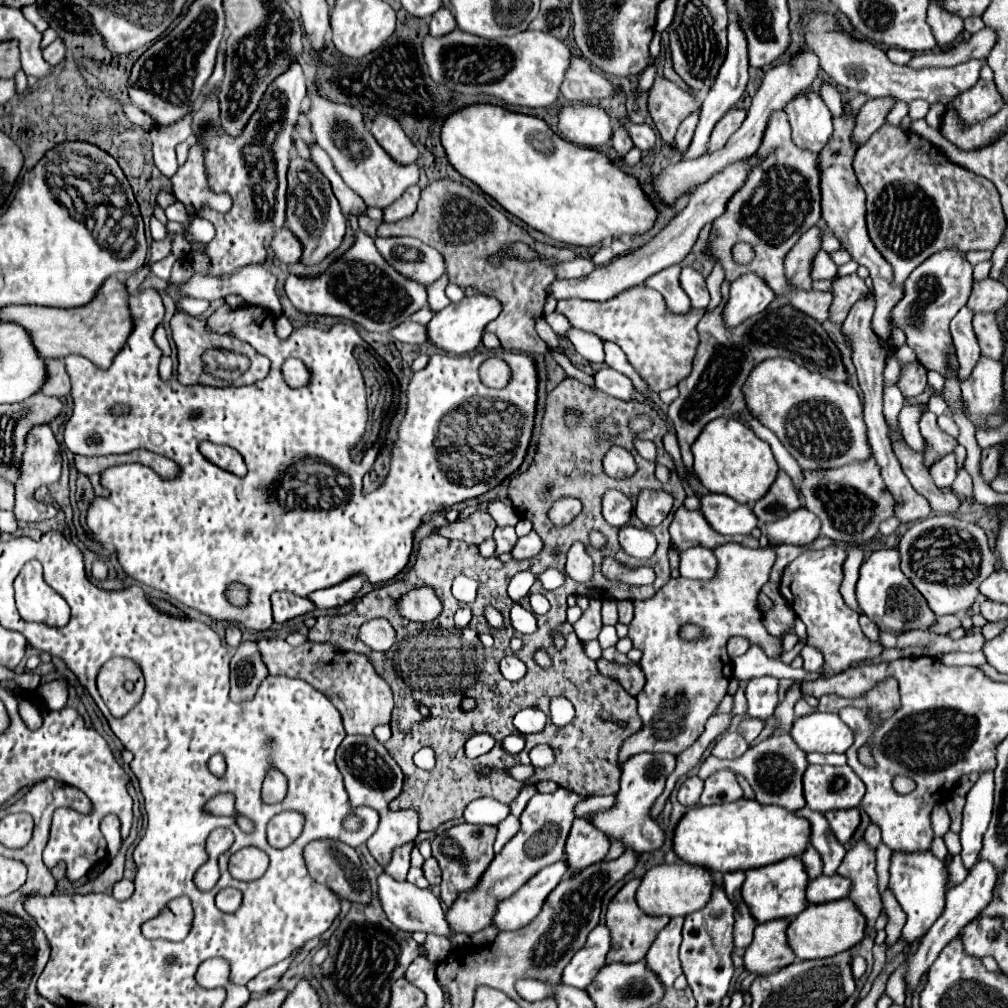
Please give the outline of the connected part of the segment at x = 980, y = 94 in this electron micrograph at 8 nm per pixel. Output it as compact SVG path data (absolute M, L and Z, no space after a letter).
M978 80L976 86L962 92L952 102L952 106L958 110L958 114L964 122L974 124L974 122L980 122L980 120L994 116L1004 106L1004 102L1002 102L994 82Z

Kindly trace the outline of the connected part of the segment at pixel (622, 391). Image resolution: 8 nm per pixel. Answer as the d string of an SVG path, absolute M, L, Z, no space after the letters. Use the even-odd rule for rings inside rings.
M600 368L594 376L596 380L596 388L600 388L602 392L622 398L622 400L632 400L634 398L634 386L630 382L628 376L612 370L612 368Z

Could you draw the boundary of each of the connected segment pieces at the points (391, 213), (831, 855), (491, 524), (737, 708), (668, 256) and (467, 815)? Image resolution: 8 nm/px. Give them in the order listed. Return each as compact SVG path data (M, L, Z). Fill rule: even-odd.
M412 186L404 192L404 196L400 196L400 200L396 200L394 204L390 204L384 210L384 220L386 222L396 222L396 220L404 220L408 216L414 214L416 210L416 202L420 198L420 186Z
M808 806L796 812L796 816L804 816L812 824L812 836L810 844L820 852L824 862L824 874L836 874L846 850L844 846L832 836L832 830L828 828L828 820L824 820L822 812L812 812Z
M474 512L472 516L464 518L460 522L452 522L448 526L438 528L438 534L446 536L450 540L480 544L480 542L492 538L494 528L496 528L496 522L492 520L492 516L488 512Z
M741 680L739 682L739 688L736 694L734 695L734 705L731 711L731 713L734 712L733 715L744 714L747 712L747 700L745 697L745 688L746 688L747 682L748 681L746 680Z
M756 154L748 156L748 160L740 160L740 164L728 164L728 168L724 168L724 172L716 172L716 176L712 176L712 180L706 180L704 184L700 184L700 188L694 188L686 208L680 210L668 222L668 226L654 240L650 240L646 246L642 246L636 252L630 252L626 256L618 256L616 260L612 260L612 264L598 266L588 276L576 278L576 280L554 280L548 286L548 296L556 298L556 300L584 298L584 300L604 302L632 286L642 284L646 278L654 276L656 272L660 272L668 266L680 264L686 258L686 254L690 252L690 248L694 246L702 226L716 220L716 216L720 216L724 212L724 208L728 204L728 196L732 196L732 192L736 192L736 188L740 188L740 184L744 184L744 176L748 176L748 164L756 164L754 158L756 158Z
M478 798L470 802L464 810L464 820L470 824L498 824L508 816L510 808L506 804L496 802L494 798Z

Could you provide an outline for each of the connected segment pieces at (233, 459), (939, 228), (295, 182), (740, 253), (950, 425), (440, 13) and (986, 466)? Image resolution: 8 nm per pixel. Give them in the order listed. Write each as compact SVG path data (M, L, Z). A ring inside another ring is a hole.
M208 441L201 442L199 450L210 462L220 466L222 470L228 470L228 472L232 472L236 476L246 474L246 464L244 464L244 458L240 456L238 450Z
M884 124L878 132L872 134L868 144L858 148L852 166L860 186L866 192L866 226L870 240L892 264L896 284L902 284L916 266L942 248L954 246L962 252L994 250L1004 240L1006 220L996 186L984 176L950 162L944 152L910 130Z
M294 156L288 166L288 210L286 210L286 226L300 238L304 246L302 262L316 264L326 258L332 250L336 250L346 232L346 218L340 212L338 200L332 194L330 182L318 170L312 160L304 160Z
M736 244L736 246L734 246L734 260L736 260L736 262L746 264L746 262L750 262L752 258L754 258L754 252L752 252L752 248L750 248L748 244Z
M942 414L942 416L938 416L938 426L946 432L946 434L950 434L950 436L958 436L958 426L954 424L954 420L948 416L948 414Z
M440 8L440 10L436 10L434 14L432 14L432 18L430 18L430 34L432 36L444 36L444 34L448 34L448 32L452 32L456 28L456 20L454 20L454 16L450 14L450 10L448 8Z
M994 444L994 446L982 450L982 474L984 474L984 480L990 482L998 472L1000 472L1000 448L996 448L996 444Z

